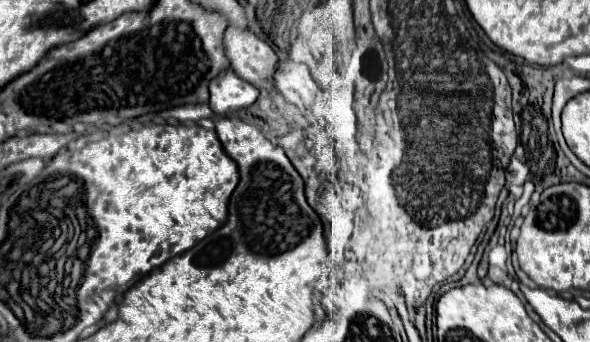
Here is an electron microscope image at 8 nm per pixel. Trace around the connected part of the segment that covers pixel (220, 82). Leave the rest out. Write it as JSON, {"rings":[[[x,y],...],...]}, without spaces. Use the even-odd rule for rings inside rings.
{"rings":[[[232,70],[220,74],[210,82],[210,108],[220,116],[246,110],[256,100],[258,90],[252,84],[246,84],[242,78],[238,78]]]}

